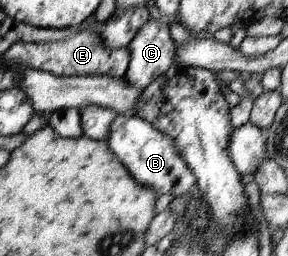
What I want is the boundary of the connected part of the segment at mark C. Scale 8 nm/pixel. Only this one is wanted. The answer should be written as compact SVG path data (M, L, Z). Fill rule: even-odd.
M150 20L138 30L130 42L131 62L126 74L126 82L144 90L160 74L164 74L176 64L175 40L170 36L168 23L163 20Z

